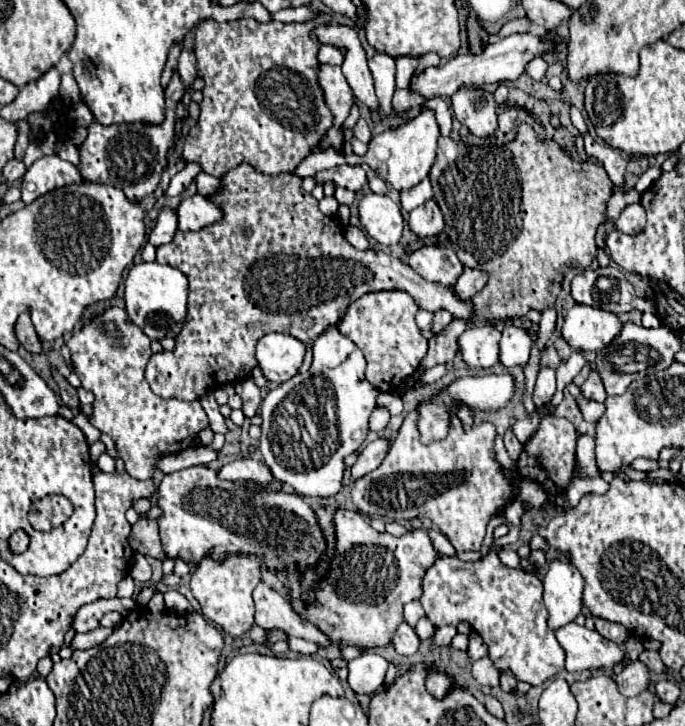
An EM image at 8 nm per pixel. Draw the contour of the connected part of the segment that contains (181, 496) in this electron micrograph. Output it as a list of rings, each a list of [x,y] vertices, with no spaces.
[[[189,467],[165,475],[157,487],[157,507],[161,509],[161,517],[157,521],[163,551],[171,559],[175,557],[185,559],[191,567],[195,567],[203,559],[203,555],[207,555],[213,549],[215,559],[225,559],[227,553],[257,553],[263,555],[265,561],[263,565],[267,569],[275,571],[287,567],[307,569],[309,565],[315,565],[325,551],[325,541],[319,523],[315,519],[315,513],[299,495],[275,491],[271,487],[267,487],[263,493],[253,493],[245,487],[235,485],[233,481],[221,481],[217,477],[217,471],[207,467]]]

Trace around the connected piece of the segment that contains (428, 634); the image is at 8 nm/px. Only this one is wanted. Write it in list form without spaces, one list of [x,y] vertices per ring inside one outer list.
[[[427,617],[419,619],[419,623],[415,625],[415,633],[419,635],[419,639],[431,639],[433,637],[433,625]]]

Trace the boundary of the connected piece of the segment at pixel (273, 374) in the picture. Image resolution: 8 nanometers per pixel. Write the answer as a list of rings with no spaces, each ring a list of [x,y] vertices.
[[[269,333],[257,343],[257,361],[265,377],[275,383],[291,379],[305,357],[305,345],[285,333]]]

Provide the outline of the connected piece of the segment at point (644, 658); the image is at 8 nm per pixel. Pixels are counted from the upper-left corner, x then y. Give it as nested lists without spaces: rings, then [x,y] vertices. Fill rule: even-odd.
[[[645,649],[645,651],[639,655],[639,661],[645,663],[647,669],[653,671],[653,673],[663,673],[663,669],[665,669],[665,665],[663,665],[663,661],[661,661],[661,657],[659,657],[657,651],[647,651],[647,649]]]

